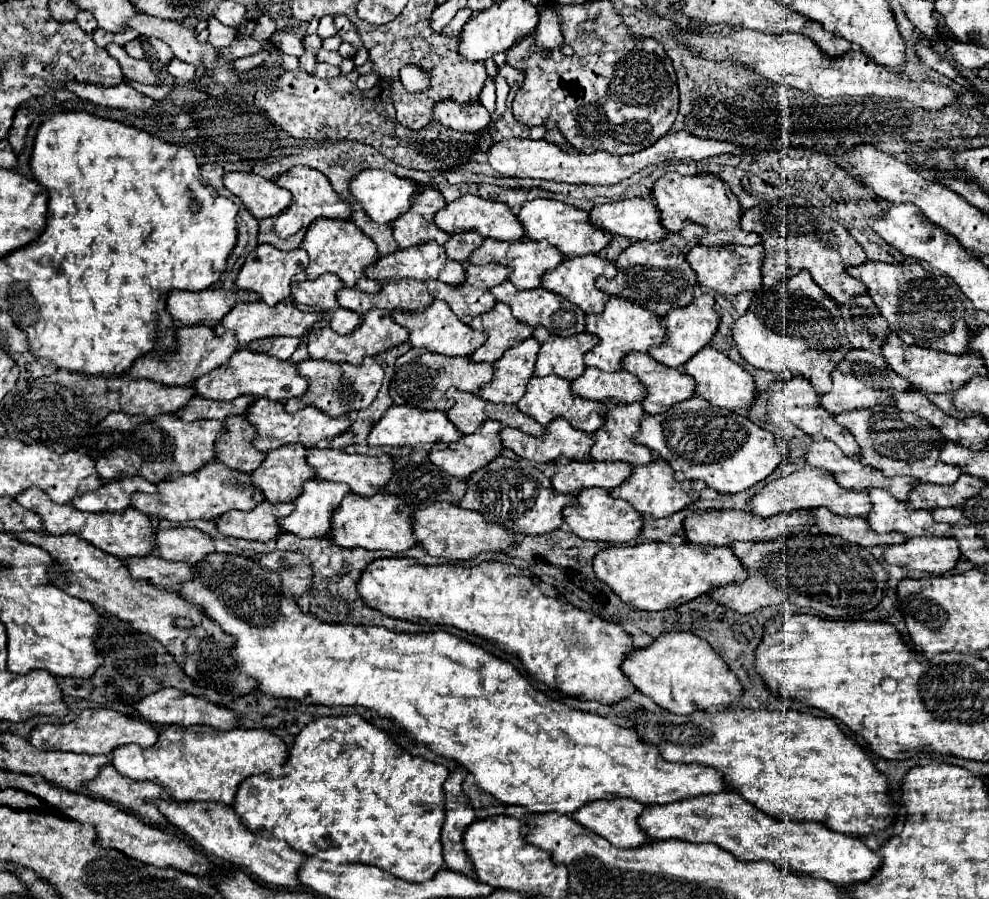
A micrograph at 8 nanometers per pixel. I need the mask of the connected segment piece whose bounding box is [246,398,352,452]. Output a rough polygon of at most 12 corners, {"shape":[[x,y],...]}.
{"shape":[[258,398],[246,418],[262,452],[284,444],[316,446],[350,430],[348,414],[330,418],[314,406],[294,414]]}

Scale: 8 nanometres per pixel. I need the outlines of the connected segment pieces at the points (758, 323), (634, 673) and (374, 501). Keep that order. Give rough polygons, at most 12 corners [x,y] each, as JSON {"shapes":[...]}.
{"shapes":[[[806,270],[736,320],[742,358],[820,394],[852,348]],[[690,632],[658,636],[622,670],[682,716],[738,704],[738,676]],[[348,494],[332,518],[344,548],[404,552],[412,510],[392,494]]]}

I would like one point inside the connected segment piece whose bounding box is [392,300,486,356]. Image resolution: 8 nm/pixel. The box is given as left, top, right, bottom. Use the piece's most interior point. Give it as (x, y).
(436, 328)

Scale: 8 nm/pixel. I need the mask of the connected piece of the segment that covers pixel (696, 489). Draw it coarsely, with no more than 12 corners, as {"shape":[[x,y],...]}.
{"shape":[[658,458],[610,494],[666,518],[700,500],[702,480],[674,480]]}

